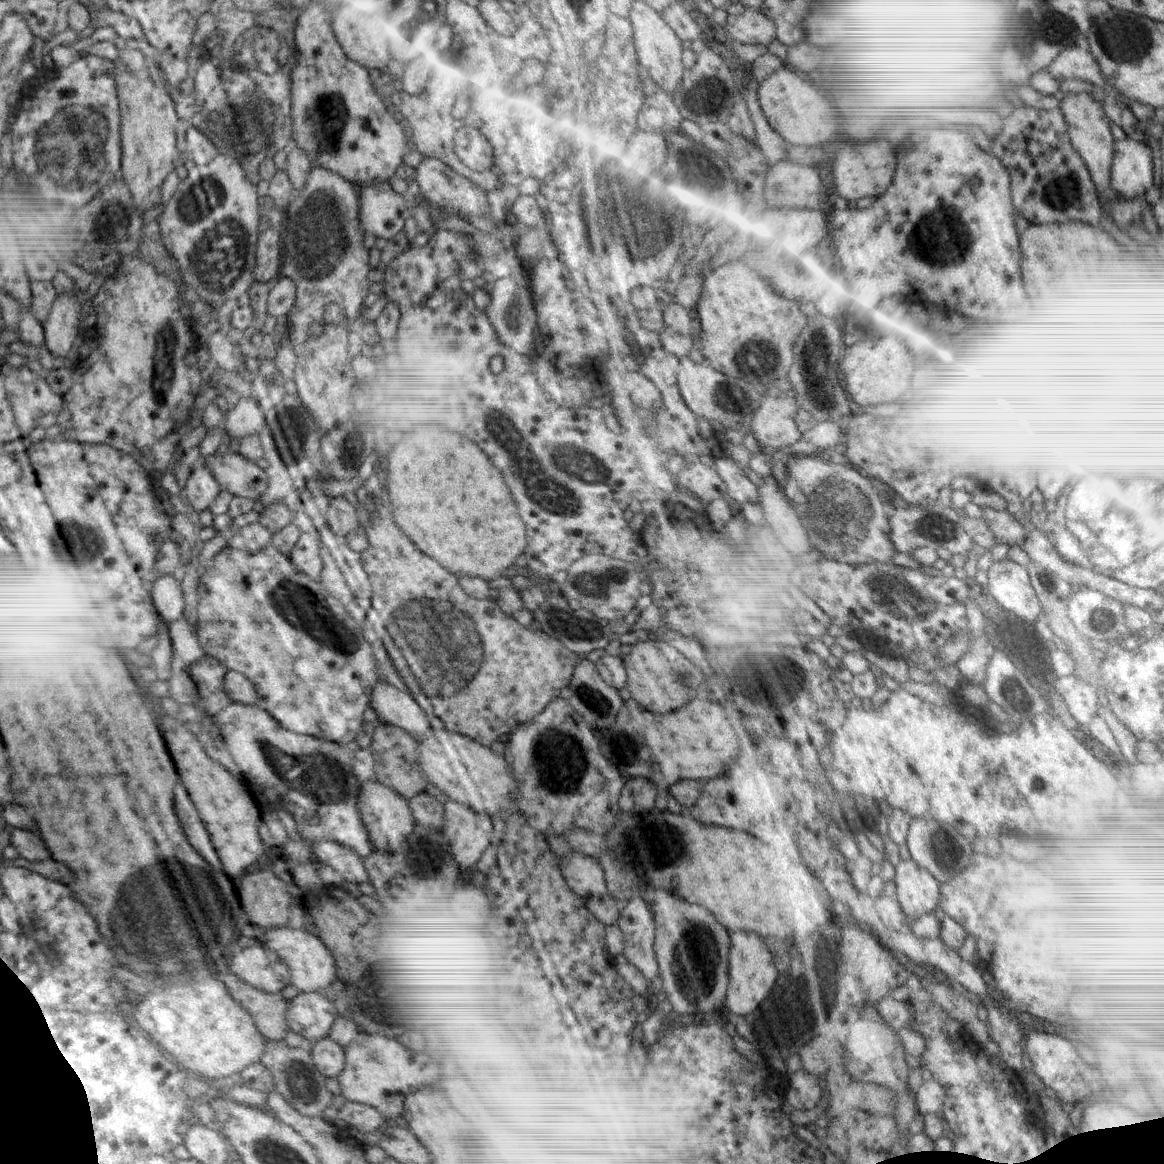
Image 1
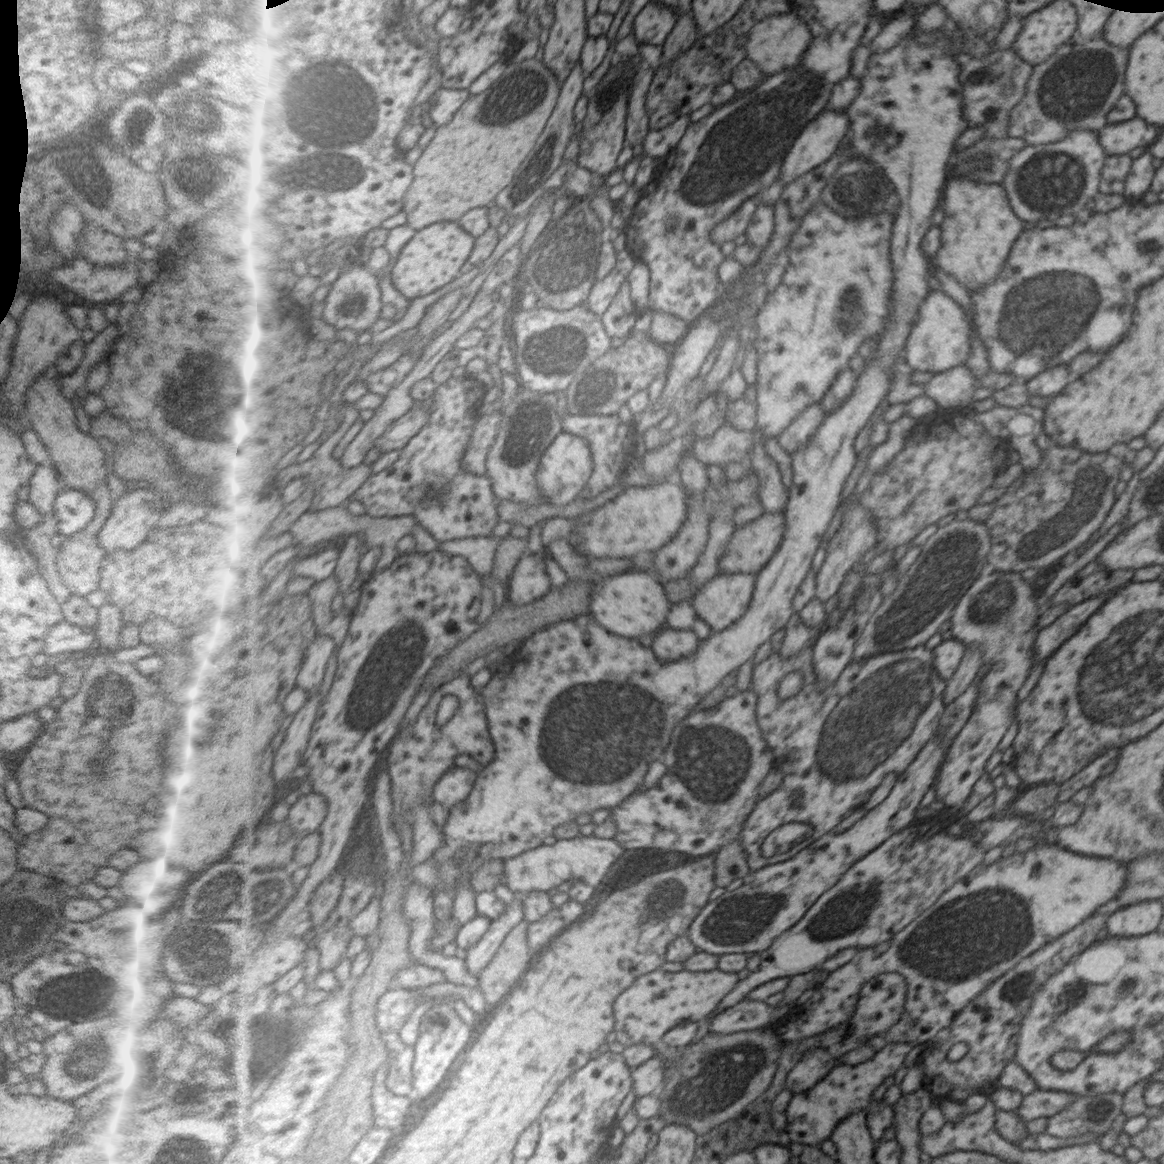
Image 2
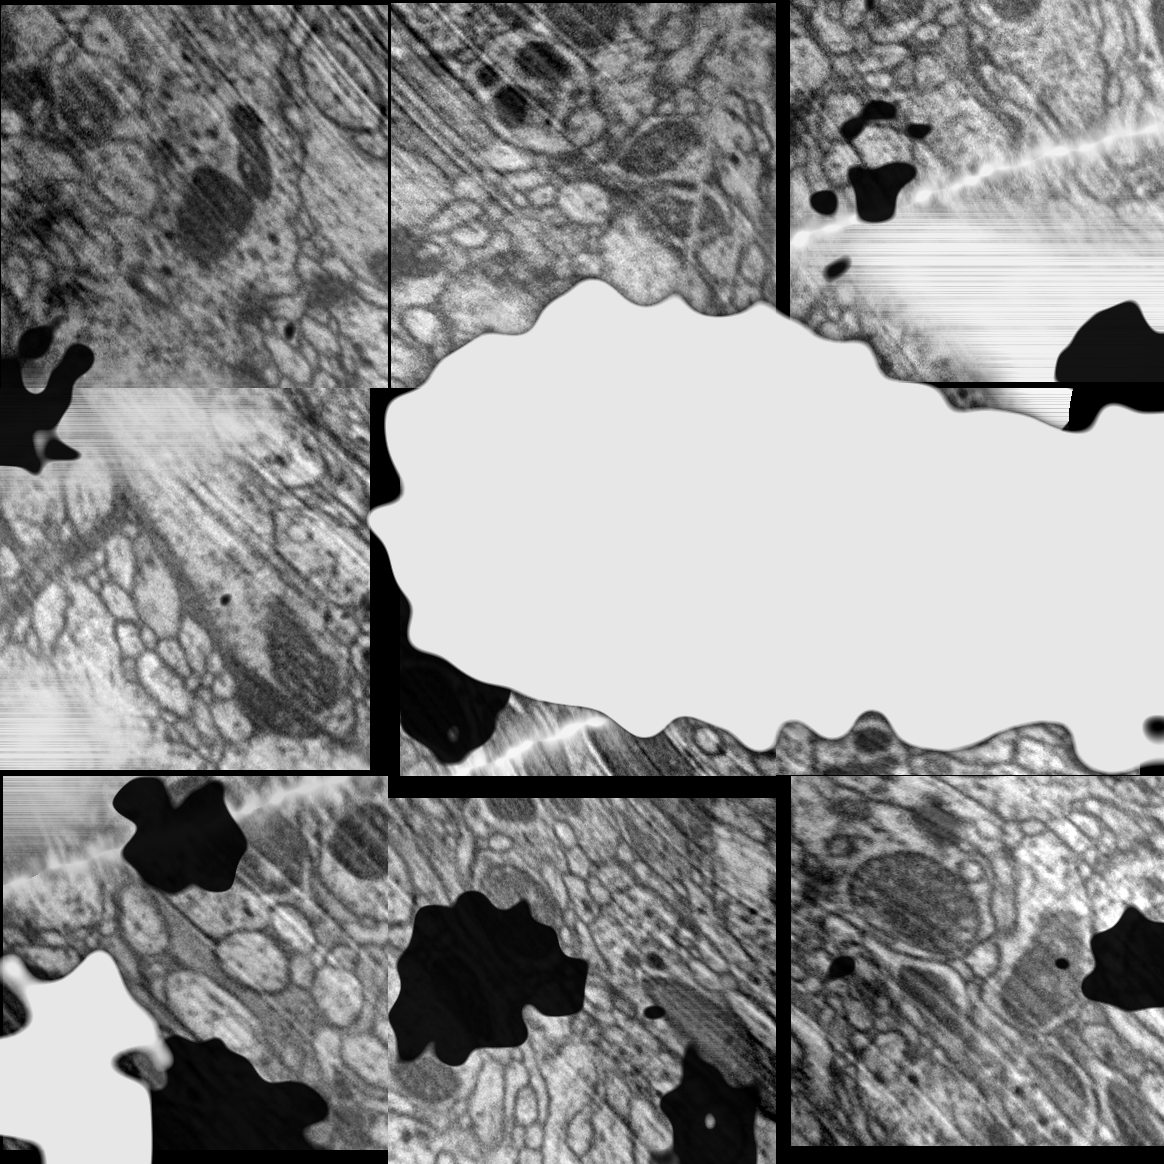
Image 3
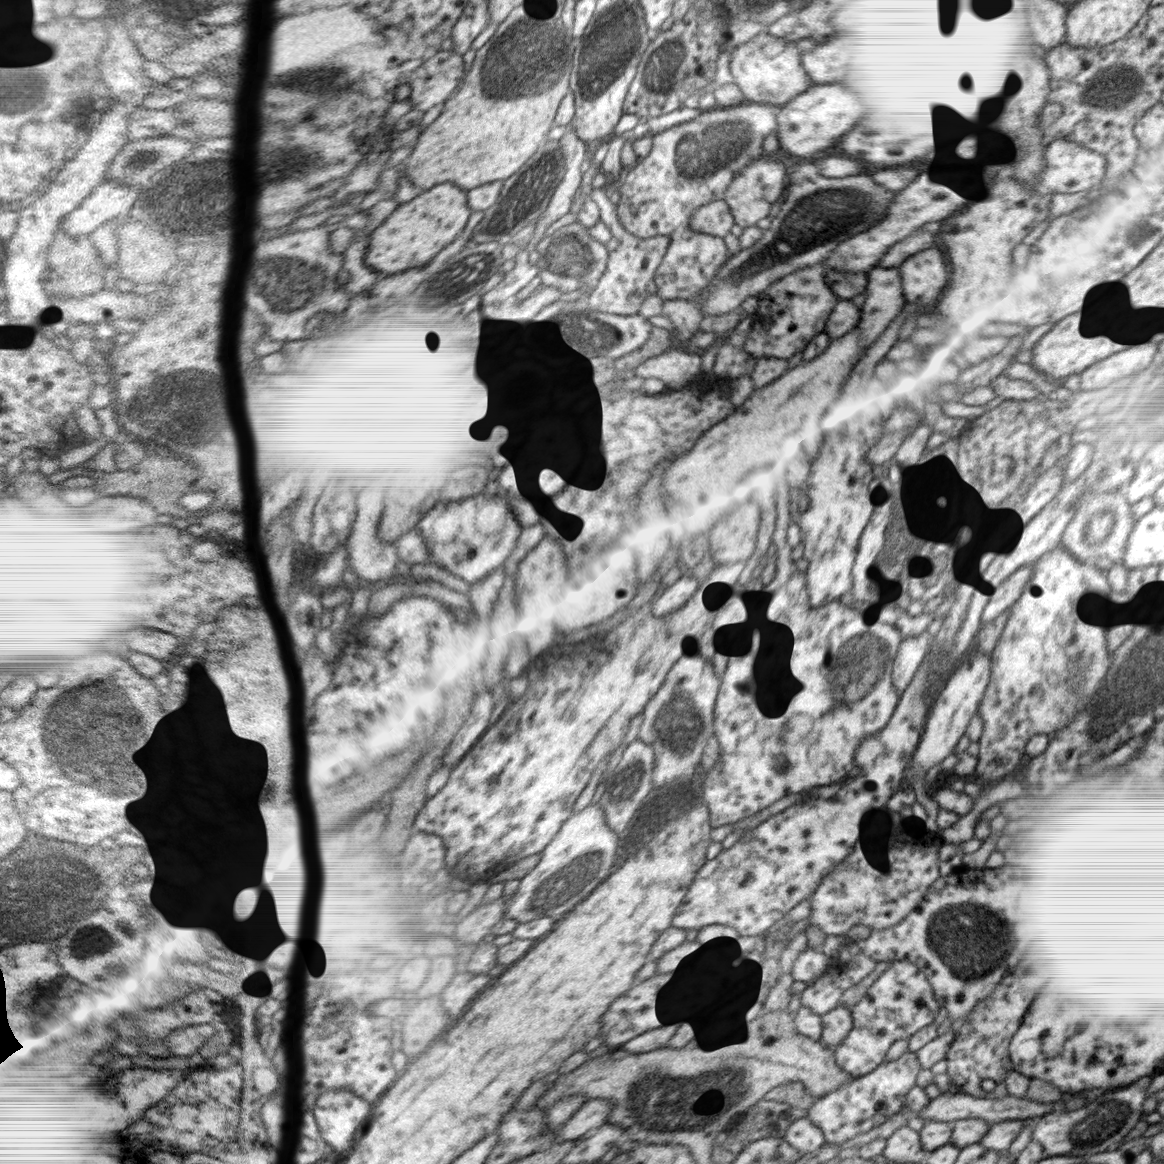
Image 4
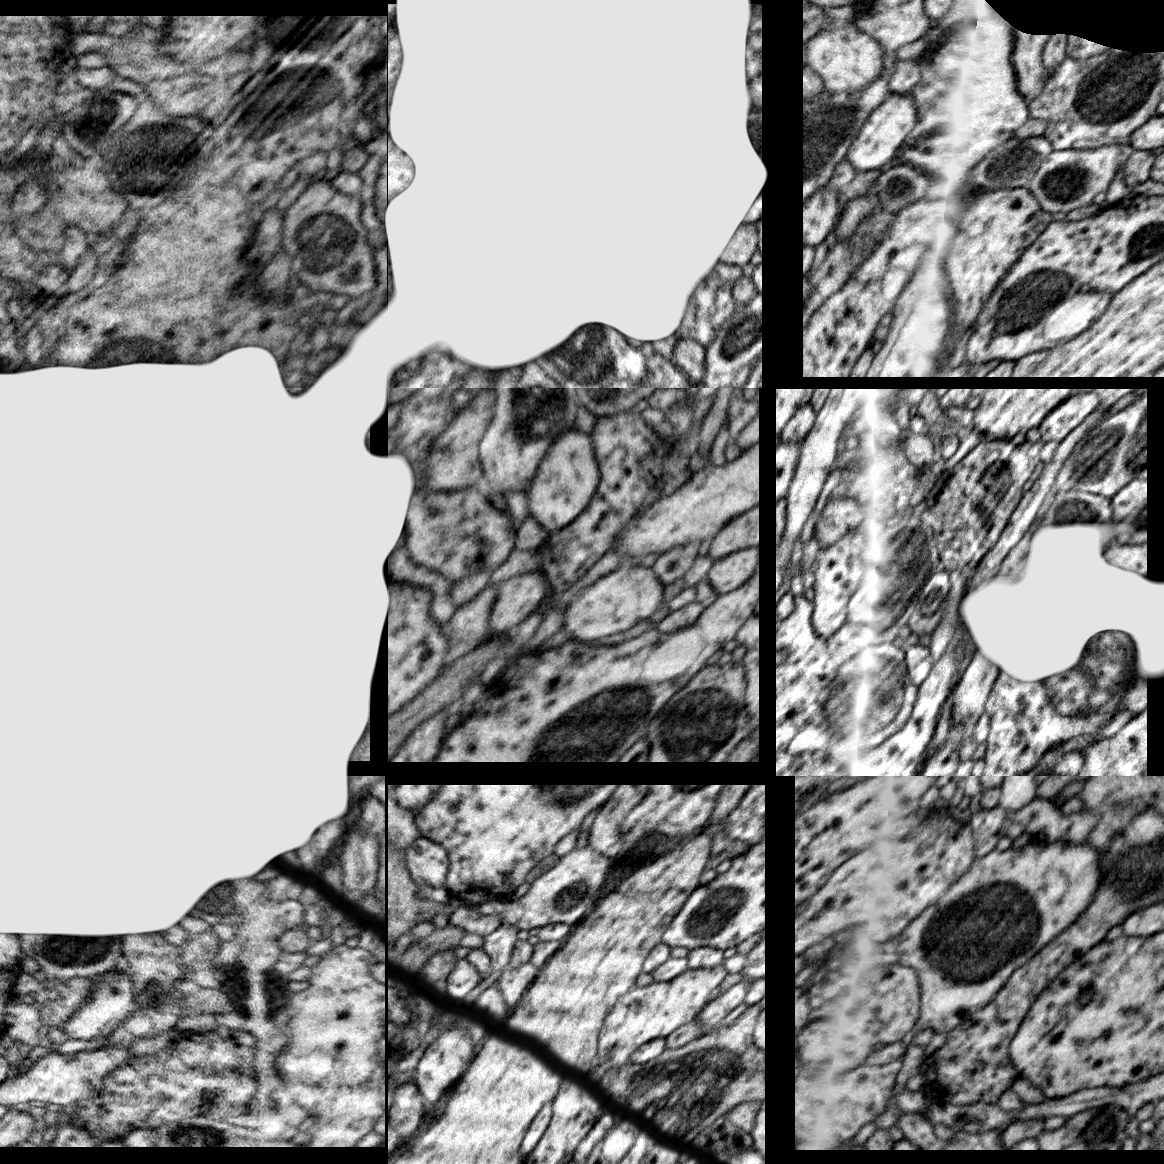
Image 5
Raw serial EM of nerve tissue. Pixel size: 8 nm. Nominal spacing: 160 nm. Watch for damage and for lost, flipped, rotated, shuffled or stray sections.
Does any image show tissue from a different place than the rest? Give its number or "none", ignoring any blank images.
1

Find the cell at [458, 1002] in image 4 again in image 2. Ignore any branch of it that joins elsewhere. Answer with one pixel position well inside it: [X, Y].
[537, 933]

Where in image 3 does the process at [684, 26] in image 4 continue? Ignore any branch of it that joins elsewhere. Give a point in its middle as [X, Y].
[646, 1076]

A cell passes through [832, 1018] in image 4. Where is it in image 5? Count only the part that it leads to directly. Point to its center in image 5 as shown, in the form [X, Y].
[816, 1040]

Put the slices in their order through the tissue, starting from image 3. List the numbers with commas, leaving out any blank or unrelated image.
3, 2, 5, 4

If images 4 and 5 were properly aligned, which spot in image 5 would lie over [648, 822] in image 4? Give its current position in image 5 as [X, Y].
[654, 837]

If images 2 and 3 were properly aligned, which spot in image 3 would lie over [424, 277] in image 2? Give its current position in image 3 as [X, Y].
[337, 64]

